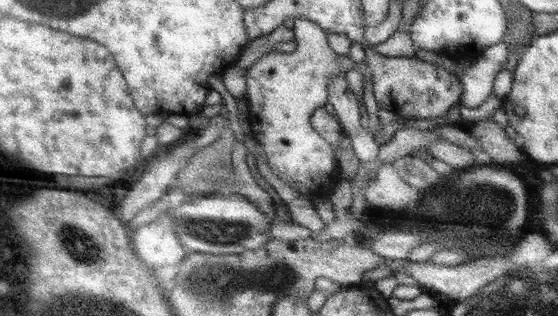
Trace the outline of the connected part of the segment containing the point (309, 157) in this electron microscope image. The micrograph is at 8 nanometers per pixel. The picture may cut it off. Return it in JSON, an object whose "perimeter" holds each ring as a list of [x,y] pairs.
{"perimeter":[[[295,18],[295,40],[297,47],[292,52],[266,53],[262,55],[247,70],[247,99],[251,116],[253,136],[266,152],[267,164],[279,179],[287,185],[296,182],[308,188],[310,199],[324,199],[330,196],[337,179],[336,157],[334,147],[320,134],[316,133],[311,125],[312,113],[329,102],[329,82],[335,74],[344,71],[338,61],[339,54],[331,49],[328,42],[327,31],[307,18]]]}

